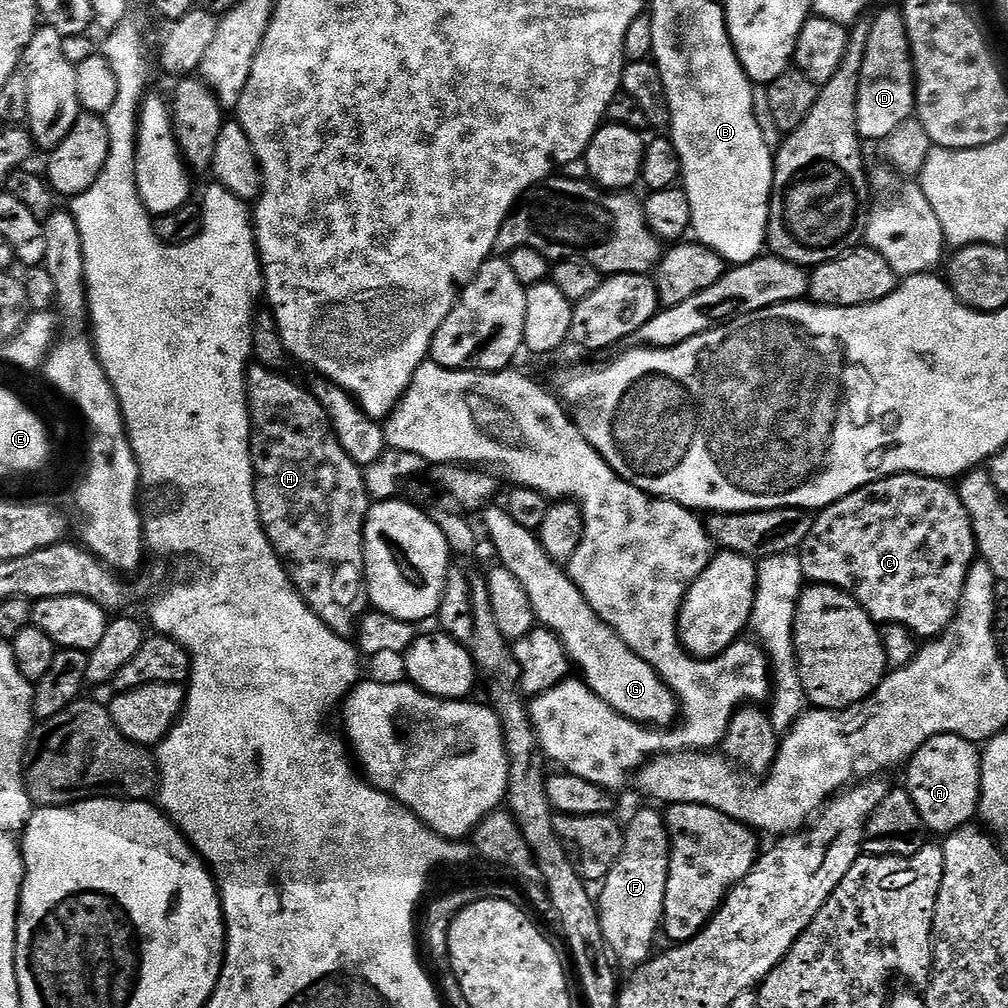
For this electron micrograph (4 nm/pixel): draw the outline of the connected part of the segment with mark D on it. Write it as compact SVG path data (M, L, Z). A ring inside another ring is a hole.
M899 7L884 8L870 20L870 42L866 42L866 58L862 58L862 82L858 86L856 125L861 141L884 140L902 122L913 119L916 111L916 71L906 34L906 22Z

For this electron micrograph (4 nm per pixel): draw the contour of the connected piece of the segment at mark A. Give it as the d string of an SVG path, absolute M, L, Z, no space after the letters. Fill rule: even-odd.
M931 736L908 761L906 789L912 796L914 806L921 812L924 827L929 833L957 832L965 824L973 823L980 806L980 754L981 749L973 741L961 736Z

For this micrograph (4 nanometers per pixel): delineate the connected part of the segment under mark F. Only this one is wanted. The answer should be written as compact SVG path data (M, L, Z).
M644 808L632 816L629 824L623 825L624 841L622 854L618 854L618 862L610 870L608 877L602 881L604 888L598 892L597 908L599 910L599 924L602 926L603 938L608 945L609 953L627 970L634 970L651 959L654 949L652 942L659 935L664 916L666 898L666 878L670 878L670 838L668 825L663 811L655 812L652 808Z

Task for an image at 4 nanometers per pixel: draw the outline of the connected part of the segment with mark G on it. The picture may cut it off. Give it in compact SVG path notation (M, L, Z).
M489 507L483 516L484 528L500 559L497 561L510 570L518 582L522 582L522 590L526 590L526 598L530 598L537 621L562 642L569 661L580 667L579 675L589 690L598 694L610 710L630 718L636 724L671 729L680 716L680 702L670 686L666 686L662 677L645 660L638 658L638 654L626 646L624 638L594 612L567 571L548 557L540 545L539 535L526 530L526 526L518 526L518 522L510 518L507 507L496 507Z

